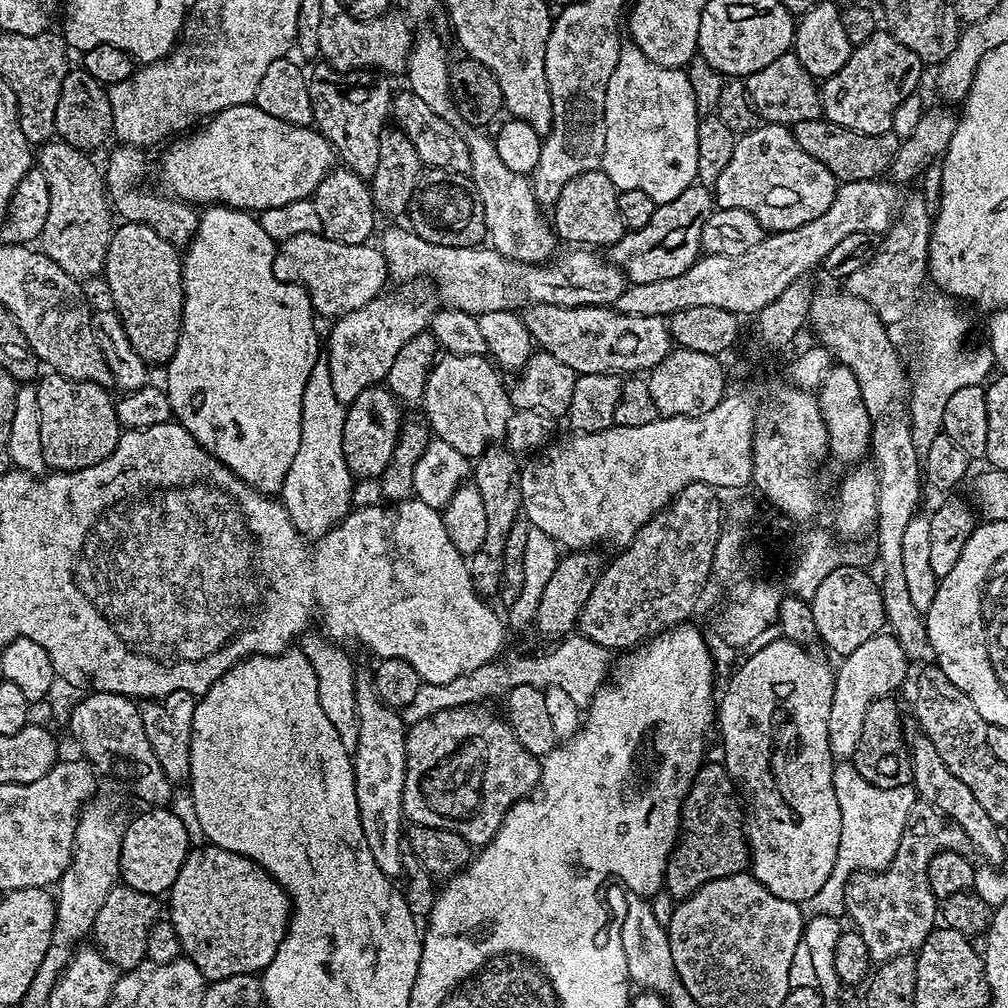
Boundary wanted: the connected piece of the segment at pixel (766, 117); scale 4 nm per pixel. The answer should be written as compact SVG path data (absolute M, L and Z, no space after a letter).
M789 50L782 58L774 58L770 66L762 66L754 74L746 77L746 87L750 102L756 108L761 121L770 124L791 126L798 122L817 119L822 112L822 92L817 81L798 62L795 51Z

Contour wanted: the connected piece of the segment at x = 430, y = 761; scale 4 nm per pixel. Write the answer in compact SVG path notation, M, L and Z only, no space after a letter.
M466 704L442 710L422 718L422 722L411 725L406 732L406 782L402 794L405 817L413 825L461 832L469 846L489 844L509 810L518 800L531 796L540 782L541 761L518 742L503 715L495 716L484 707L488 706Z

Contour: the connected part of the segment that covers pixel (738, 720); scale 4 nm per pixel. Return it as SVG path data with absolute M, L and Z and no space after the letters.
M783 638L771 642L752 656L745 655L739 661L738 667L727 677L728 685L724 688L724 697L718 700L718 732L720 728L720 740L724 743L724 757L722 763L732 775L733 780L748 787L752 795L752 812L746 816L746 831L748 833L748 846L750 849L750 872L756 880L770 890L776 898L786 898L786 902L794 902L803 905L826 883L826 878L836 865L838 858L838 842L842 838L842 810L838 810L838 794L834 794L834 757L830 750L830 738L828 737L828 723L830 722L830 706L834 698L834 675L833 665L823 664L818 657L805 645L795 644Z

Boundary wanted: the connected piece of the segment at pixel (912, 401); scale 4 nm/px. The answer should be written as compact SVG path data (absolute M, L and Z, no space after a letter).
M947 294L932 296L919 309L920 312L920 353L916 356L916 369L910 372L910 395L907 397L908 410L912 420L912 434L914 449L923 454L930 450L930 442L938 438L944 431L942 414L946 414L946 402L956 391L962 390L962 386L974 386L984 384L989 379L988 371L993 371L992 354L987 347L968 348L964 343L968 340L968 316L963 312L961 305L953 297Z

